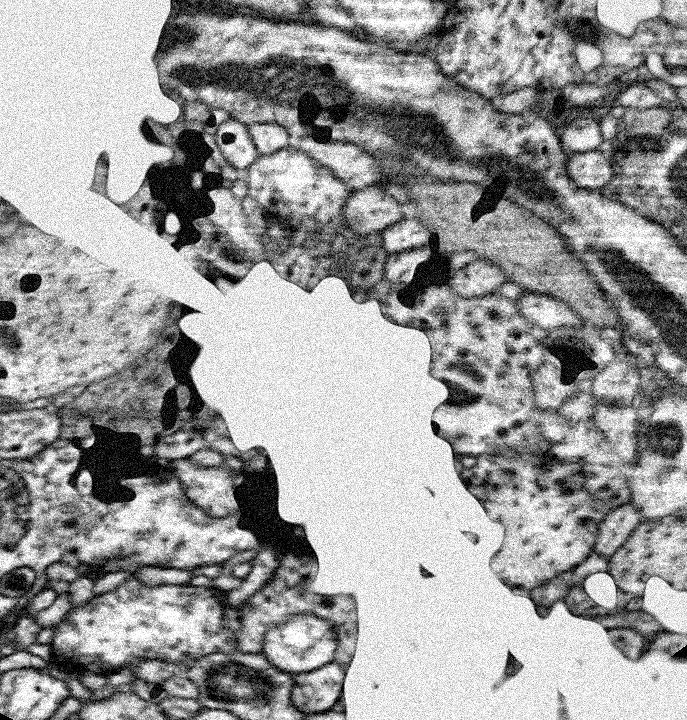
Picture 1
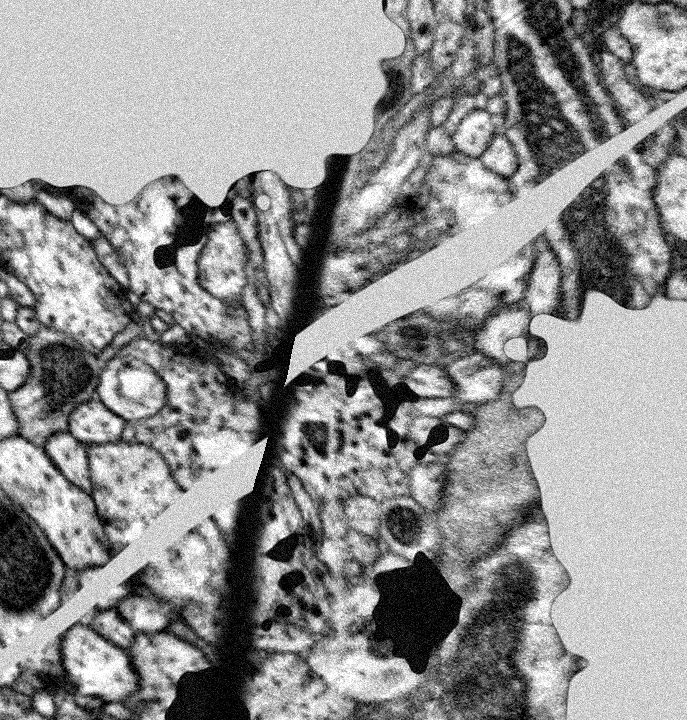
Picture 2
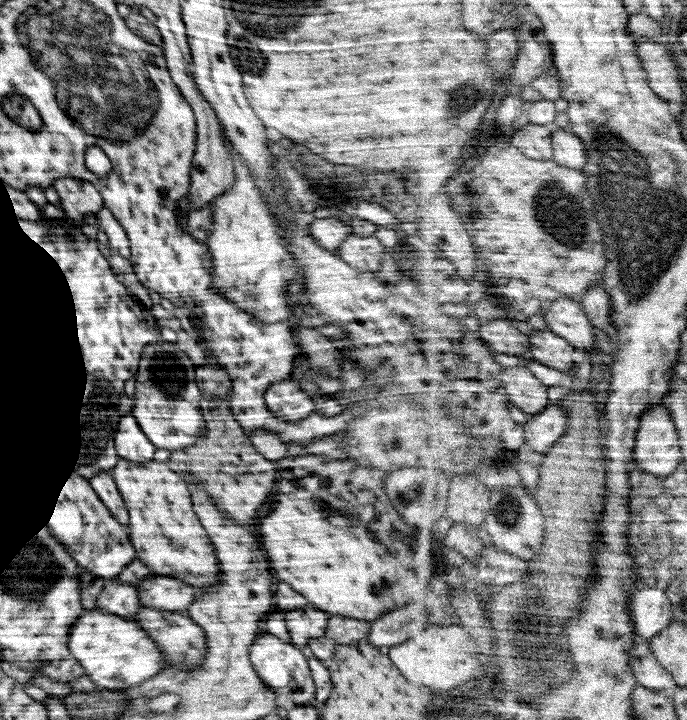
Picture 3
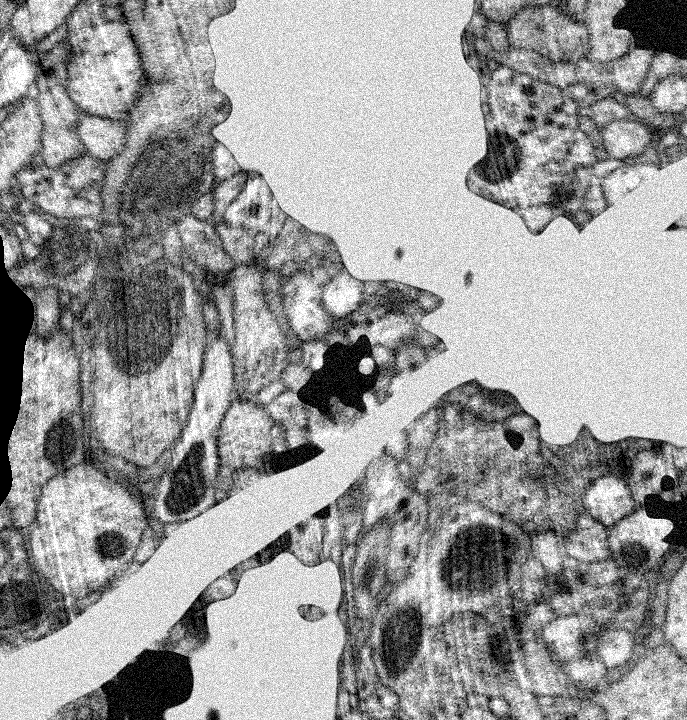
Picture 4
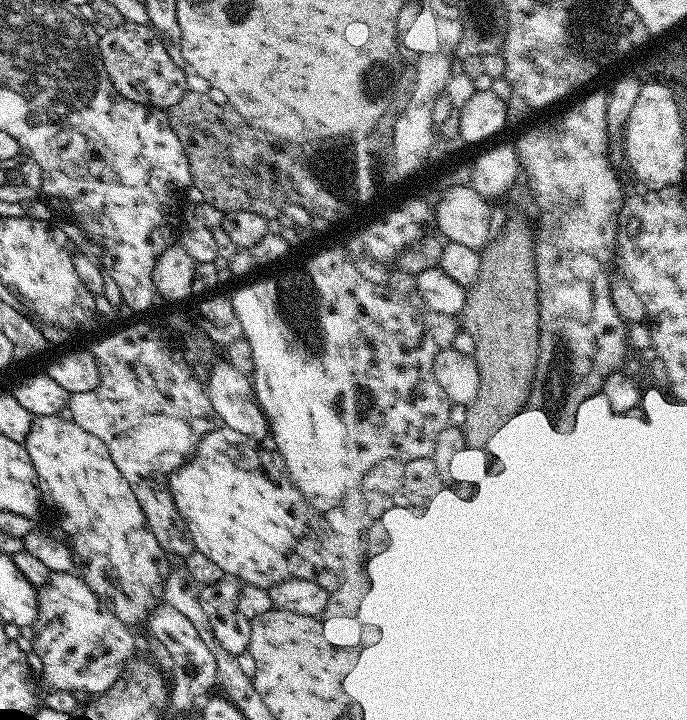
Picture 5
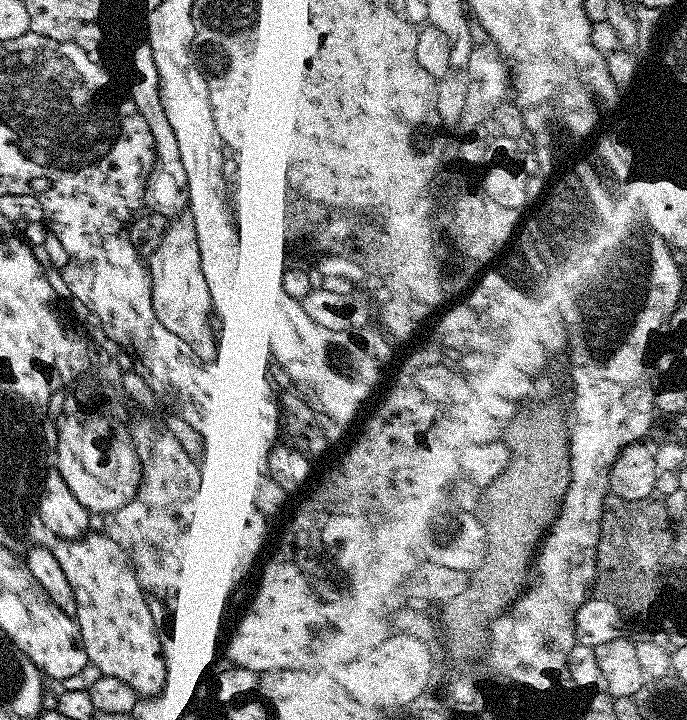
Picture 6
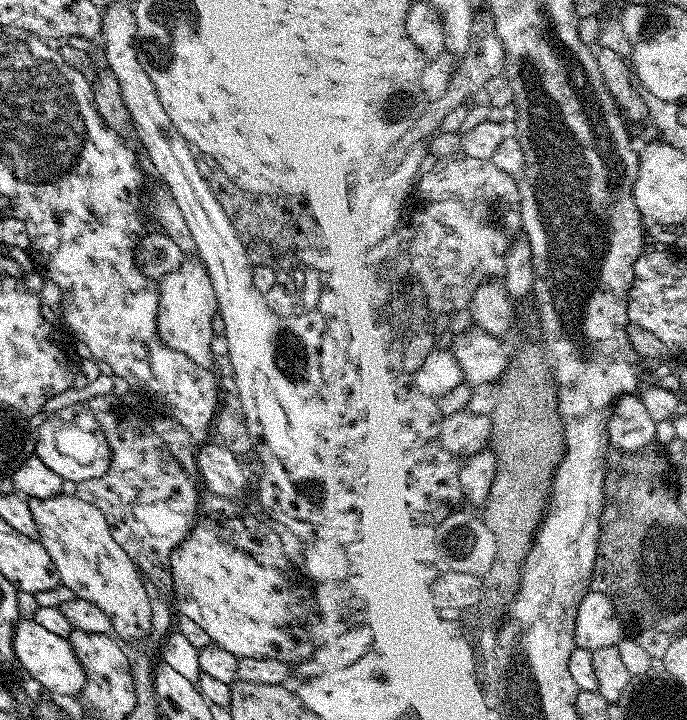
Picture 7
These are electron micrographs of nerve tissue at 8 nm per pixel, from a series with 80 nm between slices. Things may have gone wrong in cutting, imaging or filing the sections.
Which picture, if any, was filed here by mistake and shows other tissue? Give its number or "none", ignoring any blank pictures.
4

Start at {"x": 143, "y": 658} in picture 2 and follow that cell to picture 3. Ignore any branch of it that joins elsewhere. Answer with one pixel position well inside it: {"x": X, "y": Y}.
{"x": 181, "y": 635}

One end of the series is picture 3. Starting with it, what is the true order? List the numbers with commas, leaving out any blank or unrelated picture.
3, 6, 7, 2, 1, 5

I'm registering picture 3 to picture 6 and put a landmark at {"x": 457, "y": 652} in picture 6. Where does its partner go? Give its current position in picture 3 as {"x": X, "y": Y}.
{"x": 510, "y": 647}

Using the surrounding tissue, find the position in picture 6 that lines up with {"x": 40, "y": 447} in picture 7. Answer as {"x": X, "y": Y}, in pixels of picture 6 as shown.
{"x": 59, "y": 460}

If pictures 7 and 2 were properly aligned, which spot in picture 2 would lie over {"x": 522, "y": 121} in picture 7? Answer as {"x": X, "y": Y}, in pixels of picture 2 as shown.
{"x": 511, "y": 112}

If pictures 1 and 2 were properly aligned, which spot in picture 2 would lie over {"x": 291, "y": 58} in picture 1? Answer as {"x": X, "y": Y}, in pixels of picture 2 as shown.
{"x": 586, "y": 143}

